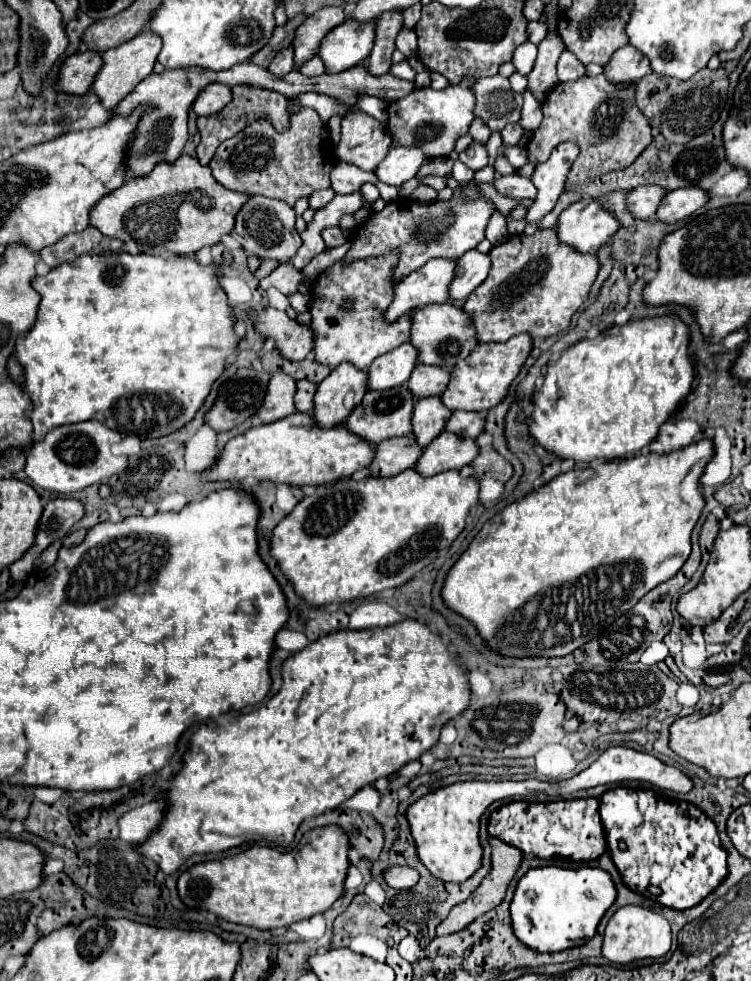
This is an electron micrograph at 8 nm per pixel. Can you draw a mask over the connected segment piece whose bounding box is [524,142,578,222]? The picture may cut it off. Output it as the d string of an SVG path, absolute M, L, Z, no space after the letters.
M562 142L552 150L546 162L536 166L530 180L538 192L532 206L526 212L524 218L526 222L538 222L554 208L558 196L564 192L564 180L576 156L578 156L578 146L572 142Z

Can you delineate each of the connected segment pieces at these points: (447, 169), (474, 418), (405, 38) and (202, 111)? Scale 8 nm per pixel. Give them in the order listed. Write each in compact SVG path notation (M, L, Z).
M446 157L445 158L429 158L420 166L416 178L426 178L426 176L446 176L452 171L454 161Z
M454 412L446 422L446 430L458 434L460 438L474 438L482 430L482 414L478 412Z
M402 28L400 34L398 34L398 38L396 38L396 48L400 52L404 52L406 58L410 58L412 54L416 54L416 48L418 48L416 46L416 34L412 30L408 30L408 28Z
M212 82L212 84L206 84L194 104L192 104L192 110L198 114L198 116L210 116L210 114L216 114L220 112L228 102L230 102L232 94L230 94L230 86L226 84L218 84L218 82Z

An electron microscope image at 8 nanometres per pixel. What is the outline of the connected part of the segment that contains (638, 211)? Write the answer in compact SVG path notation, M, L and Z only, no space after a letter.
M638 186L626 194L626 210L640 220L648 220L654 210L658 210L658 202L662 200L666 190L658 190L658 186Z

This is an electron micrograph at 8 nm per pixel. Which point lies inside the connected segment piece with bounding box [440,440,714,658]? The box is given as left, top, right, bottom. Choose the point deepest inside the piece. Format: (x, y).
(542, 577)

